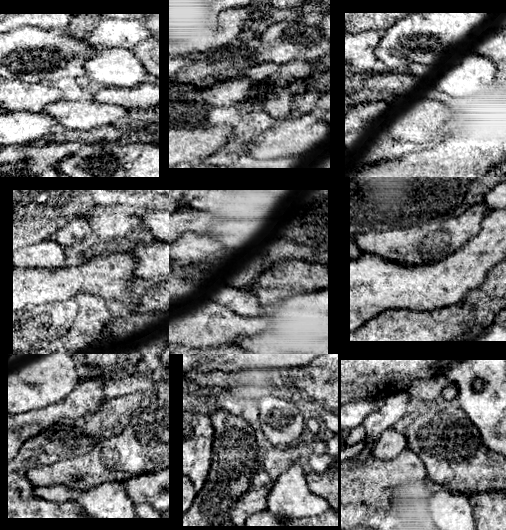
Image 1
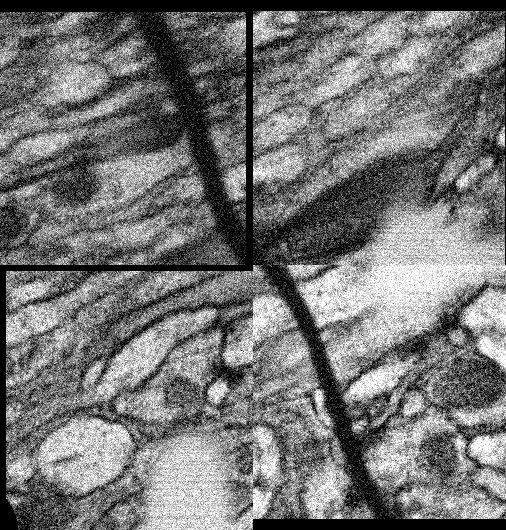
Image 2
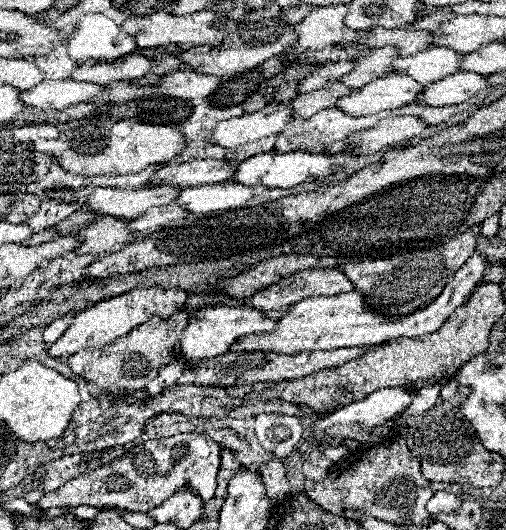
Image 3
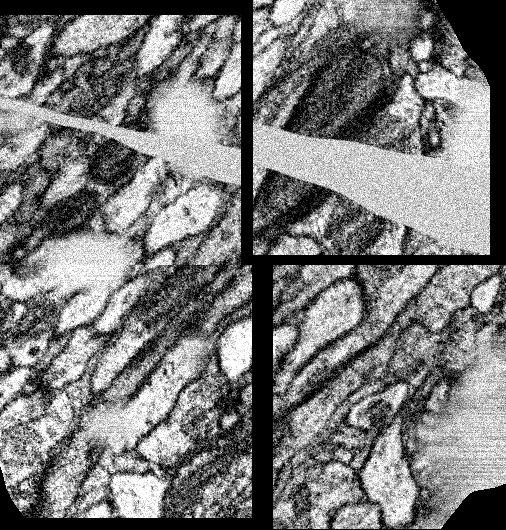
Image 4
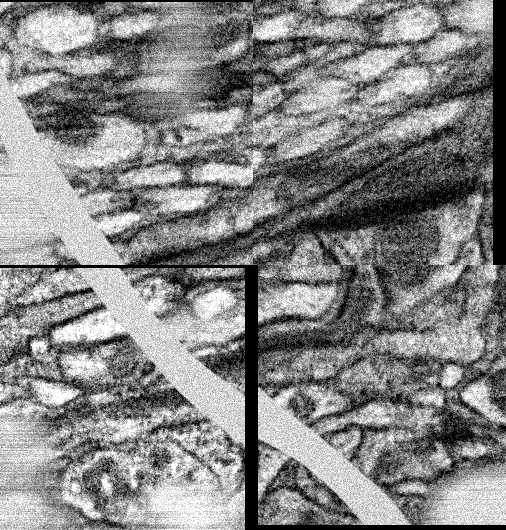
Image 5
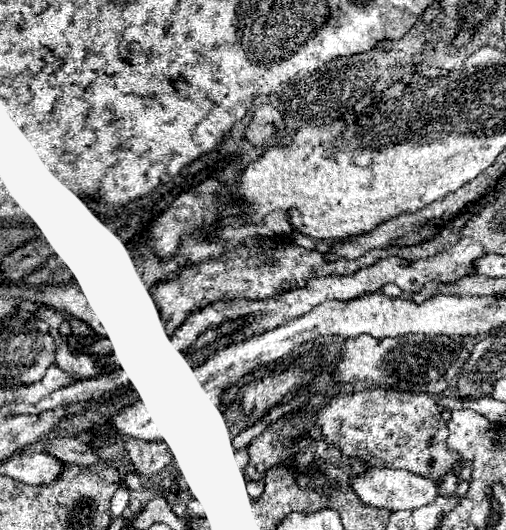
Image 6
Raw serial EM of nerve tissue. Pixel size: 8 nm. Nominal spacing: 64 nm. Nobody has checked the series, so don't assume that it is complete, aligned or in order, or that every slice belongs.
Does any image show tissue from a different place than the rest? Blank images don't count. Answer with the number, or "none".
6

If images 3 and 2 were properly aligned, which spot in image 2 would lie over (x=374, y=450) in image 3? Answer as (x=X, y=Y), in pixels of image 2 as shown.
(x=396, y=412)

